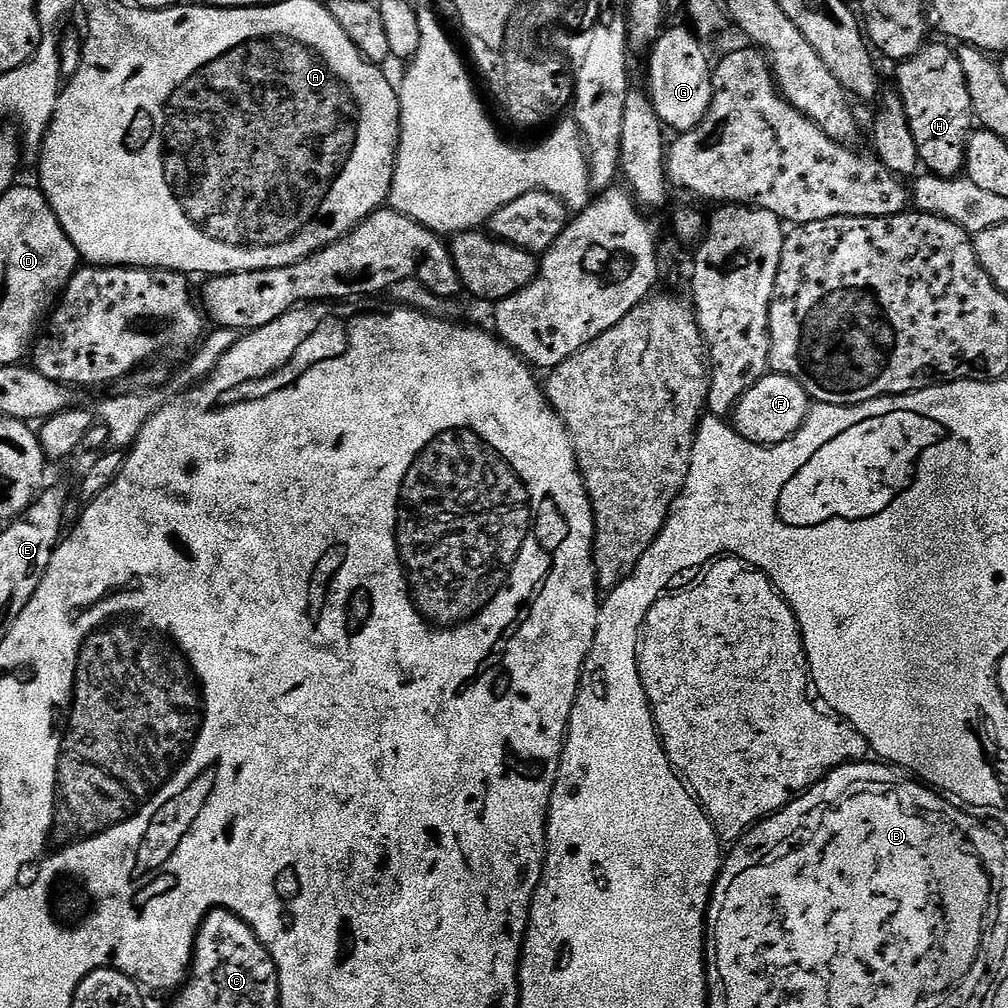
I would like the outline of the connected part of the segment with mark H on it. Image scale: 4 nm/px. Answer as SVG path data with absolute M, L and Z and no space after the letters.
M947 43L930 44L921 47L920 52L908 60L899 61L894 88L904 104L921 165L933 176L956 178L965 171L964 151L974 128L970 90L966 90L959 55L951 52Z

